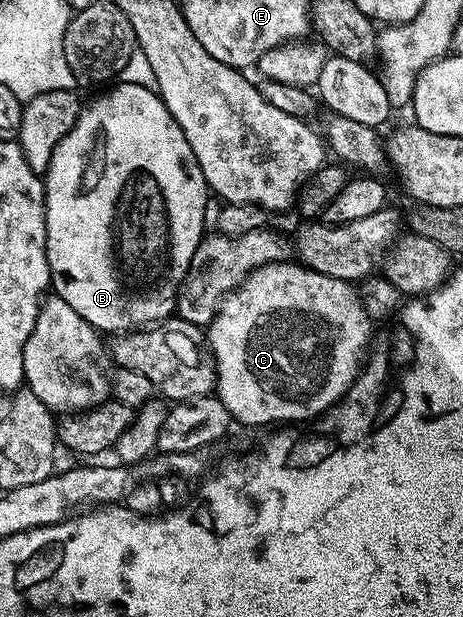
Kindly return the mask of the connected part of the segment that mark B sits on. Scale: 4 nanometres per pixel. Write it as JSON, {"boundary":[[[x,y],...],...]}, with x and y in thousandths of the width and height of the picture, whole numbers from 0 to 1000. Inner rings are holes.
{"boundary":[[[259,133],[255,138],[242,139],[233,154],[214,154],[197,169],[181,172],[173,178],[166,196],[158,203],[158,209],[149,209],[145,220],[123,235],[123,241],[114,241],[114,254],[102,269],[97,285],[97,308],[93,311],[93,329],[102,334],[102,421],[106,423],[106,442],[110,444],[108,470],[117,476],[130,478],[153,499],[175,514],[184,514],[184,520],[192,520],[192,527],[203,530],[216,540],[272,540],[276,536],[298,536],[307,532],[348,524],[356,517],[371,515],[378,504],[378,485],[387,478],[387,464],[395,460],[395,451],[404,446],[404,438],[413,434],[417,423],[417,410],[425,410],[425,397],[438,389],[443,370],[438,360],[447,355],[447,316],[451,318],[451,305],[443,287],[434,280],[434,267],[425,267],[425,254],[417,254],[417,241],[408,241],[408,229],[400,229],[400,216],[391,209],[391,203],[382,203],[382,196],[374,196],[374,183],[365,183],[365,177],[352,167],[341,147],[324,141],[307,141],[305,138],[287,138],[285,135]]]}

